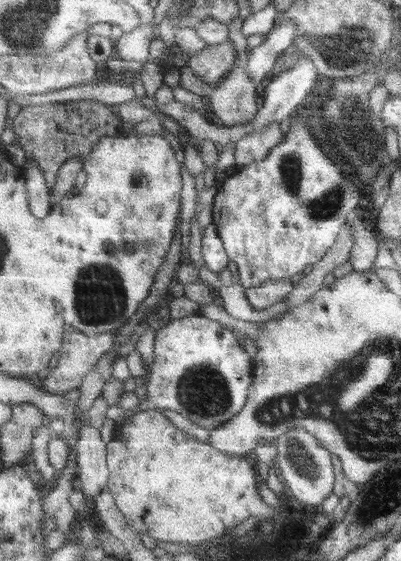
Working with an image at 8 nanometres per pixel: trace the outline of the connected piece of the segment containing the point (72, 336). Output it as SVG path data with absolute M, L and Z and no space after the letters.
M66 324L64 345L60 349L60 357L54 371L50 372L44 381L38 382L38 386L52 391L53 393L69 392L72 389L78 389L83 384L85 377L92 373L97 367L100 360L118 343L117 332L90 336L84 334L78 328Z

